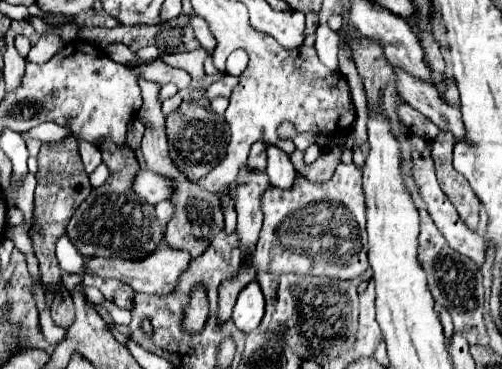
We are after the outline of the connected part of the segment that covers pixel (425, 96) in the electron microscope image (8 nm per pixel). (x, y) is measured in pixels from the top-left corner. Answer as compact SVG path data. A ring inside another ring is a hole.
M395 69L399 95L401 99L411 105L413 109L421 111L427 119L431 119L441 131L451 131L455 141L461 141L465 137L465 125L463 125L461 111L455 105L447 105L437 89L433 89L429 83L417 81L415 77L409 77L405 71Z

